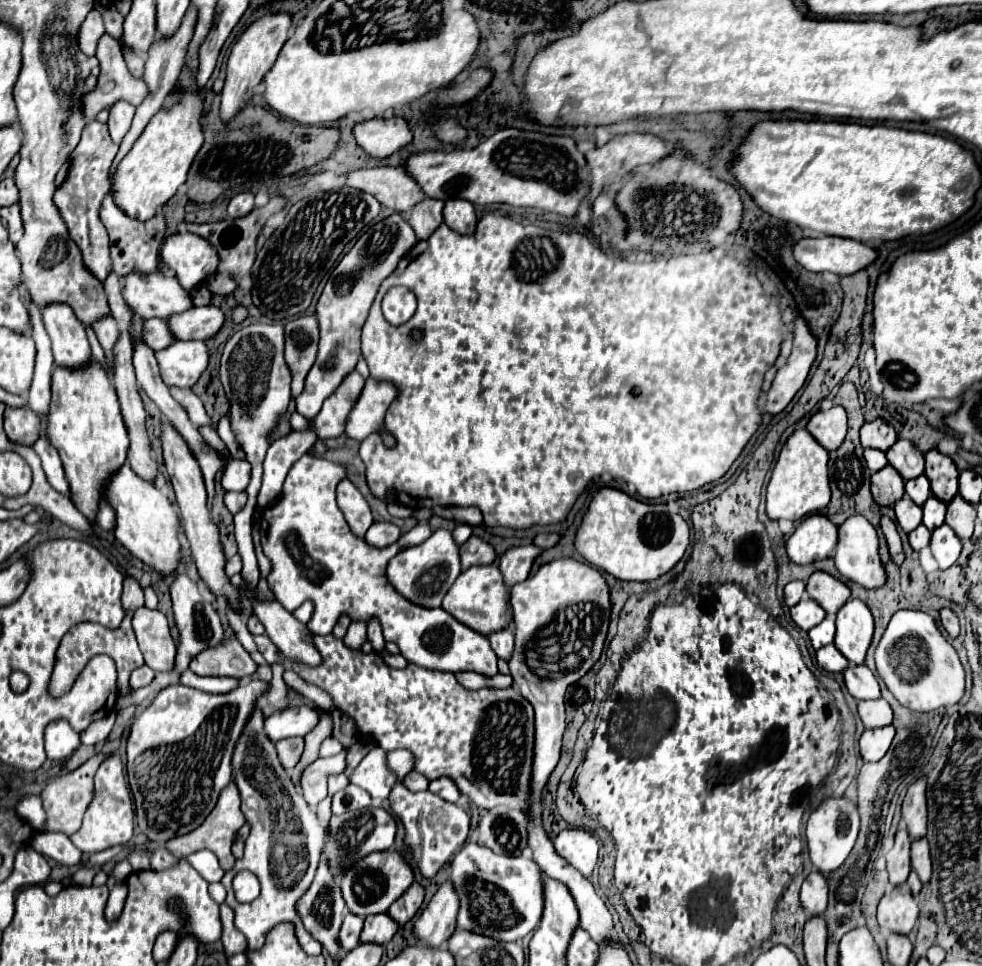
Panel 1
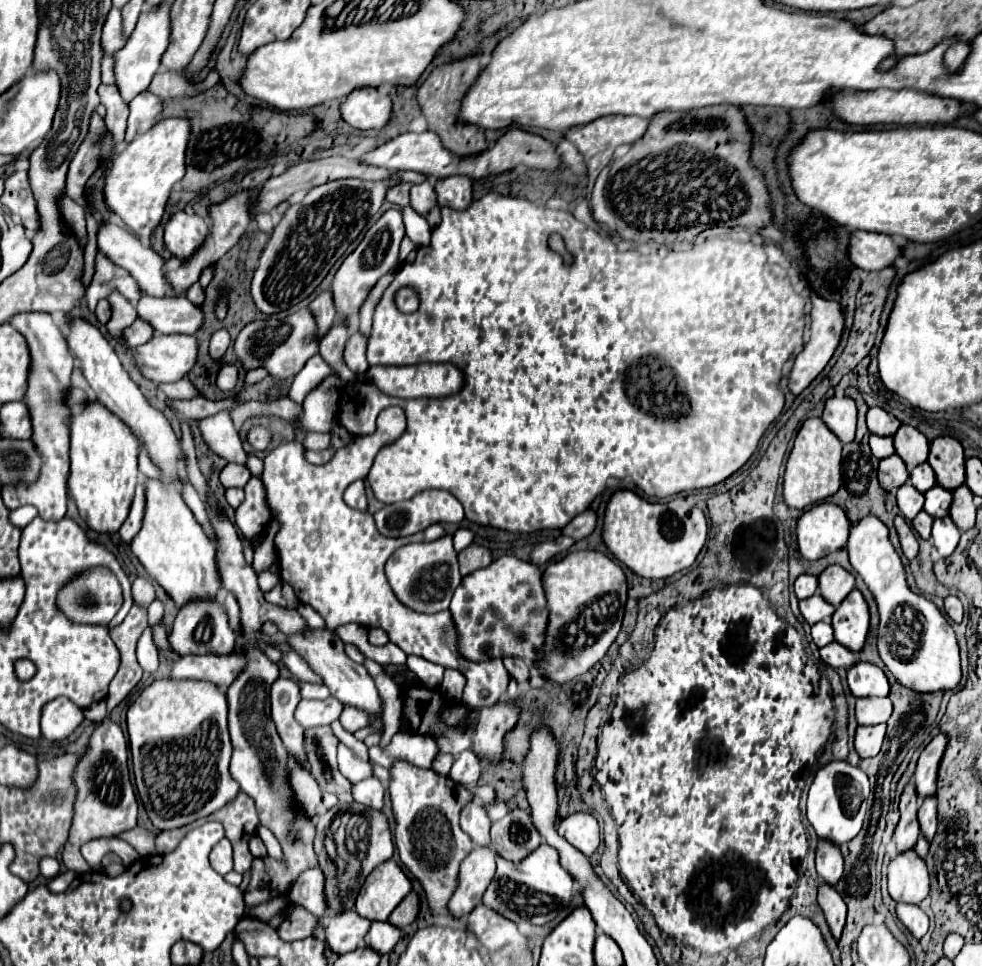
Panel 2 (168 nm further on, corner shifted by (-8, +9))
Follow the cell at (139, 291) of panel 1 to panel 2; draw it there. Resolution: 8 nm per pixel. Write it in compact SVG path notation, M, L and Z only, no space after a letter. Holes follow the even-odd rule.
M113 219L113 221L107 221L107 223L99 225L99 231L97 231L97 249L99 249L101 255L111 259L115 265L127 269L135 277L135 281L139 283L143 293L153 295L153 297L163 297L171 289L169 283L163 277L163 259L147 243L143 243L141 239L131 235L129 229L121 221Z

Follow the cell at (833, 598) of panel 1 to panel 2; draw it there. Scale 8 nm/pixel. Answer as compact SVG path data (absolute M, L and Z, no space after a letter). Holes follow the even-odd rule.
M831 565L819 575L819 591L827 603L839 607L855 587L855 577L841 565Z

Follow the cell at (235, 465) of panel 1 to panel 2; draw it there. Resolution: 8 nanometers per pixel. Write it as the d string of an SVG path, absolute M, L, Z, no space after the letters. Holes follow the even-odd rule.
M227 463L223 467L223 471L219 473L219 481L221 481L221 485L225 489L229 489L229 487L245 487L249 477L251 477L249 469L243 467L243 465L235 465L235 463Z

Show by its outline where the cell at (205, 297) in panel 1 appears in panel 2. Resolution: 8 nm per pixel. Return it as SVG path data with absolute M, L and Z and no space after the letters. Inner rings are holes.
M197 282L187 290L186 297L193 304L201 306L205 300L205 290L200 286L199 282Z

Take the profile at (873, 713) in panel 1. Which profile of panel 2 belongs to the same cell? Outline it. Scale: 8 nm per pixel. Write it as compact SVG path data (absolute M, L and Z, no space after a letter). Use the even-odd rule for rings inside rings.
M867 697L855 701L855 719L857 725L877 725L885 723L891 717L893 705L889 697Z

